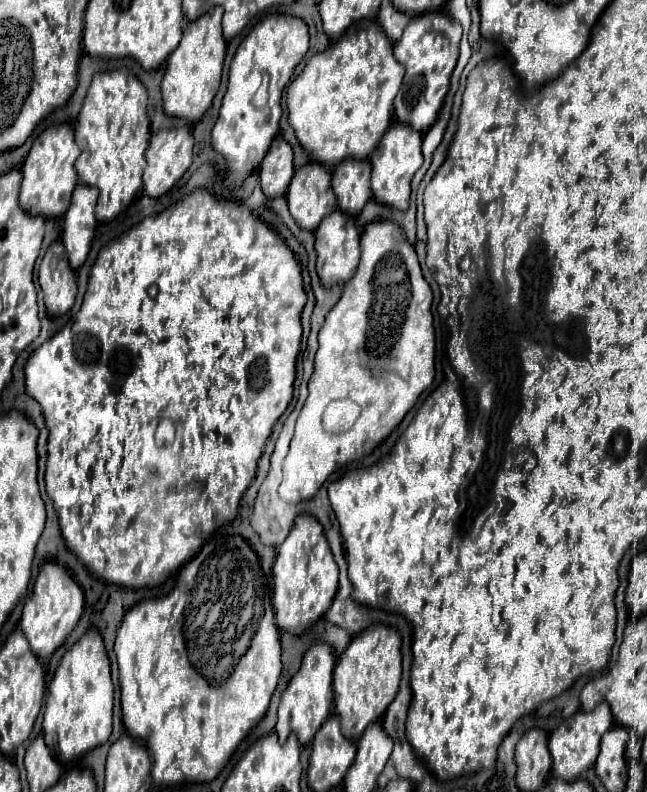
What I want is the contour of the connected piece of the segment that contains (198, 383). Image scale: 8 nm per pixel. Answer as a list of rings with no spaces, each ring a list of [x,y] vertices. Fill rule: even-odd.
[[[205,187],[195,189],[193,193],[189,193],[189,197],[183,197],[159,215],[143,219],[121,239],[105,245],[99,251],[89,275],[83,305],[75,315],[75,321],[47,339],[25,363],[27,393],[41,405],[45,423],[49,427],[49,459],[45,475],[47,495],[53,499],[65,545],[91,569],[91,573],[103,577],[109,583],[131,589],[161,585],[201,549],[207,535],[235,519],[241,495],[255,477],[263,445],[269,439],[273,425],[293,399],[295,365],[301,349],[301,313],[305,303],[307,295],[303,291],[301,265],[287,243],[267,223],[255,217],[243,203],[217,199]],[[149,285],[159,287],[155,299],[147,295]],[[133,335],[141,337],[141,341],[133,341]],[[165,415],[175,421],[177,433],[173,443],[157,445],[155,429]]]

